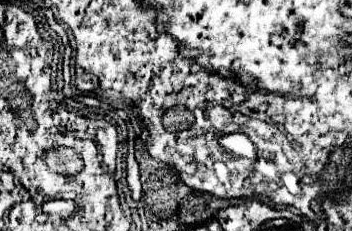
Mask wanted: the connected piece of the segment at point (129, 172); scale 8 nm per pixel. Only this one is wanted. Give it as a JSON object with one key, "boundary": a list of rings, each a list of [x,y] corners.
{"boundary":[[[127,142],[128,153],[126,157],[126,178],[128,178],[128,186],[132,190],[132,198],[134,202],[140,202],[142,198],[142,185],[140,181],[140,168],[135,158],[134,142]]]}

